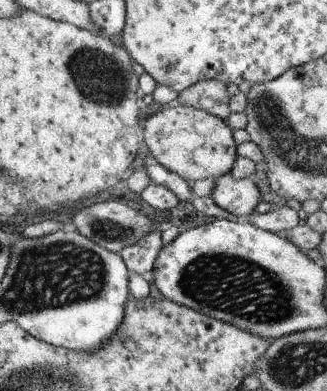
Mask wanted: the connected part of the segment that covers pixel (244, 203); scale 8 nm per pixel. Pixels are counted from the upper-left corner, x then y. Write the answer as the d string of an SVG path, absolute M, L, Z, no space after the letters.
M230 172L214 178L209 197L217 207L239 220L246 220L260 202L253 179L237 180Z

